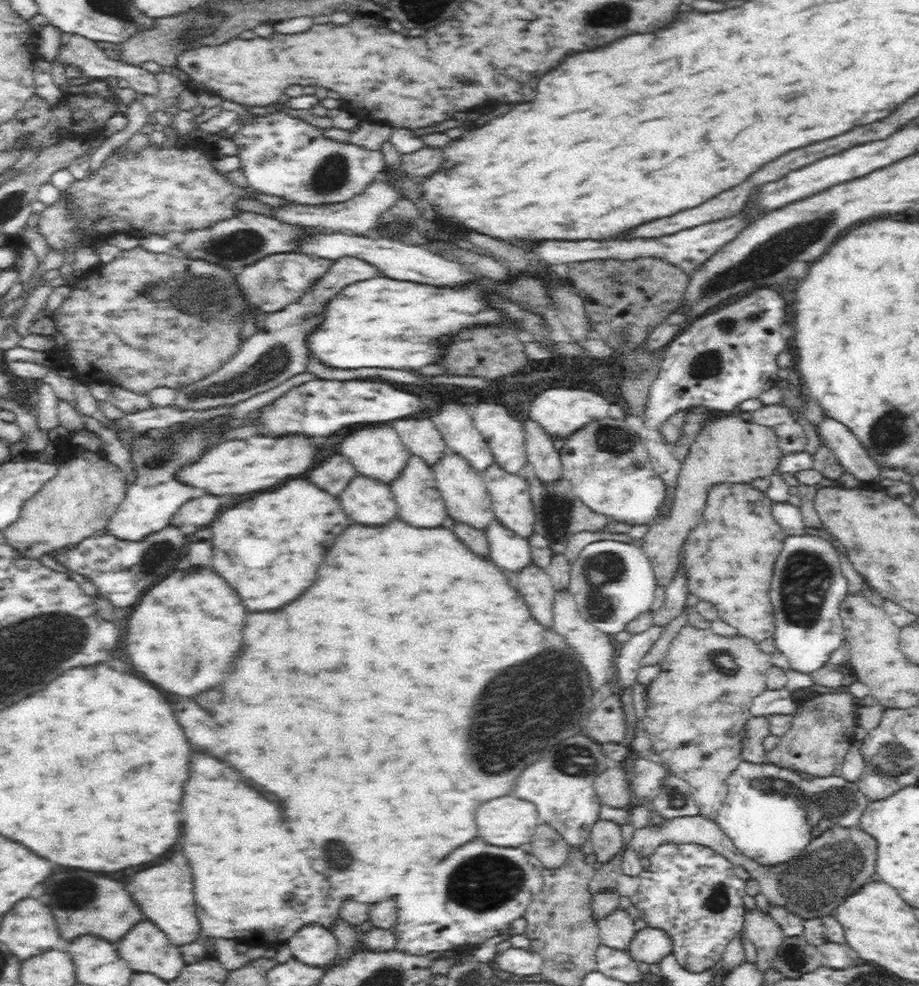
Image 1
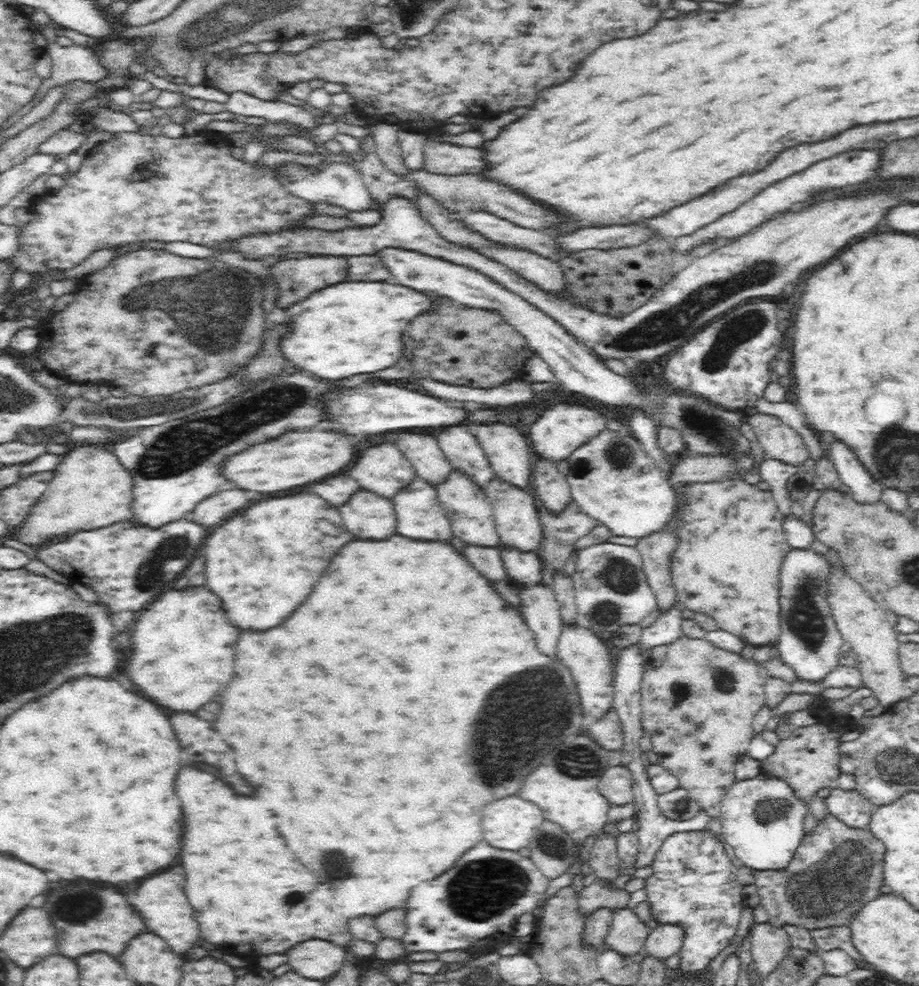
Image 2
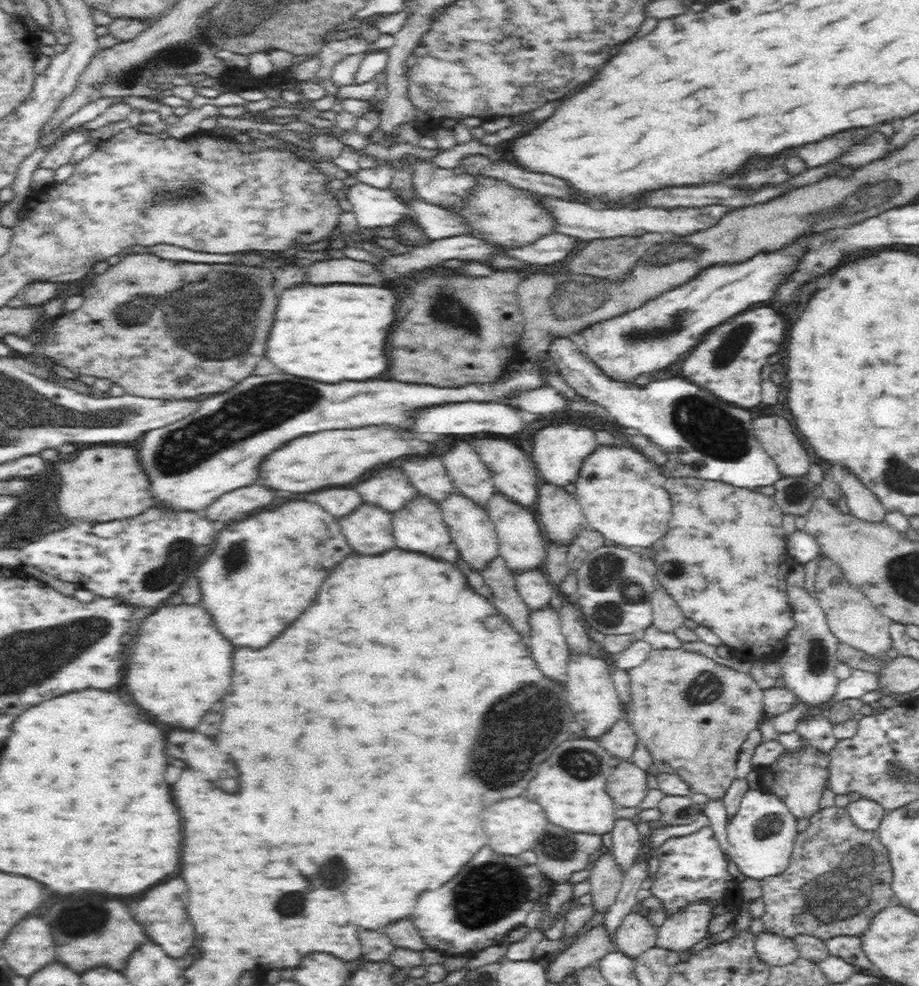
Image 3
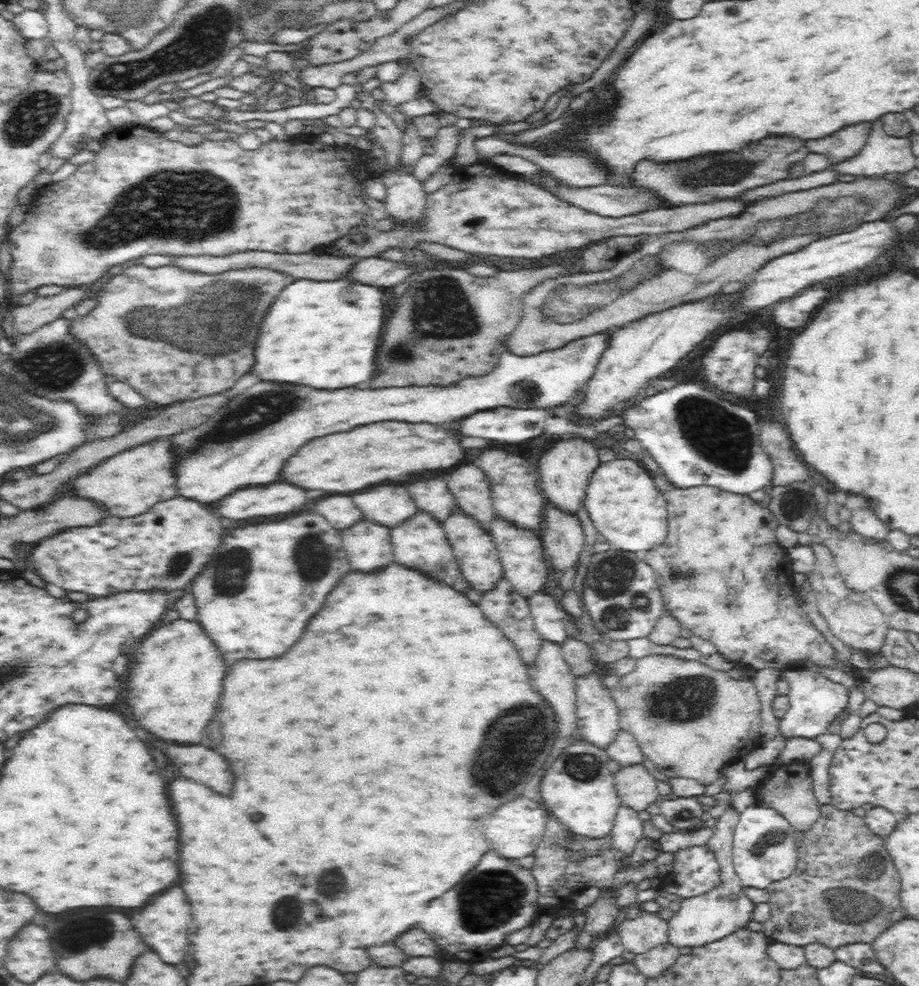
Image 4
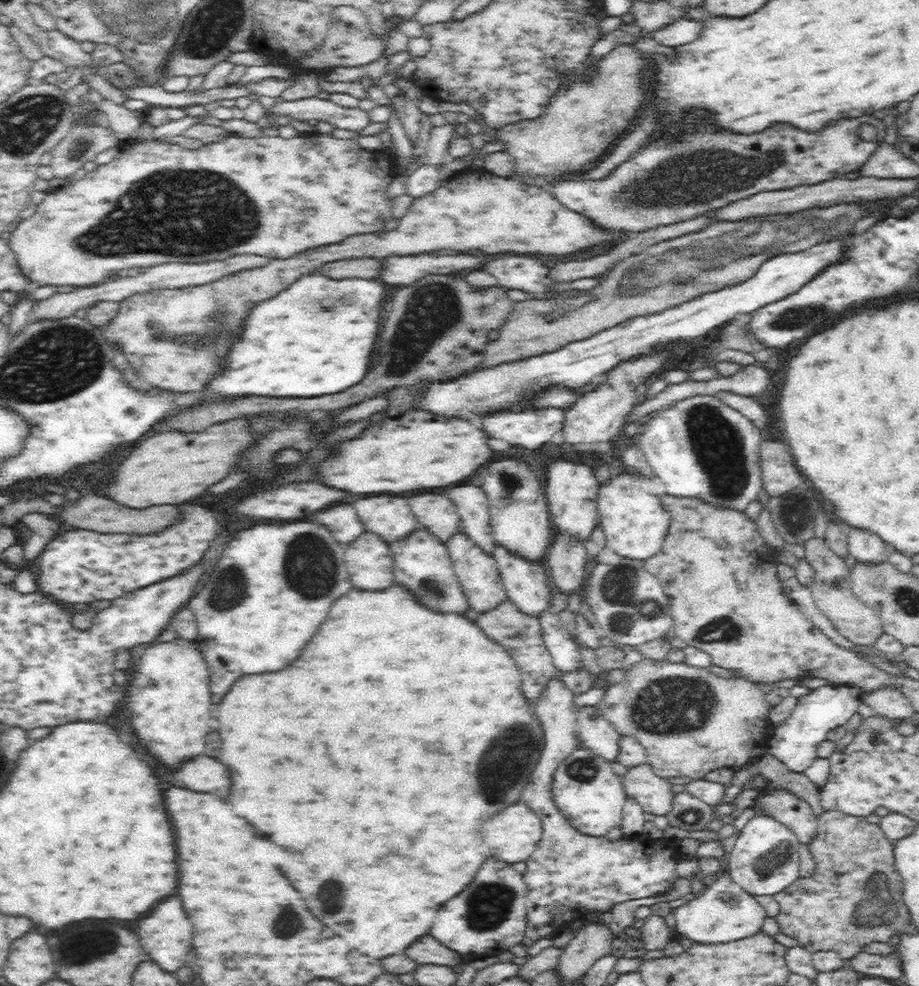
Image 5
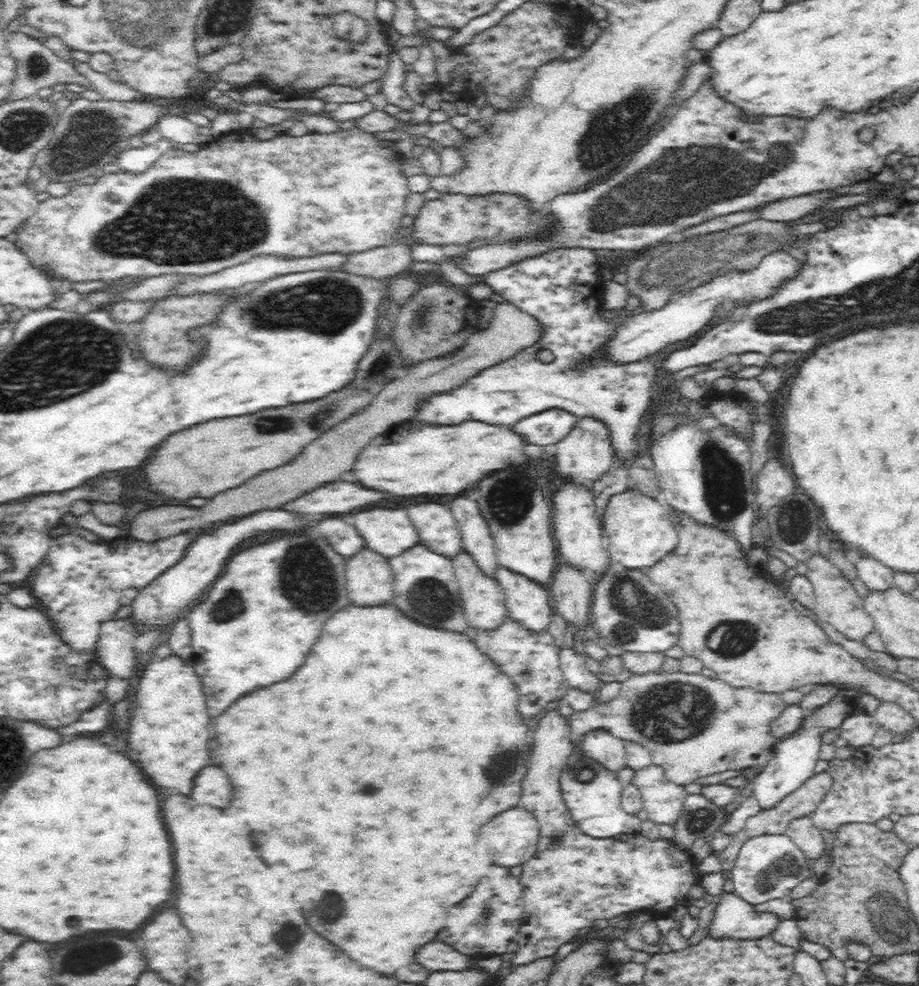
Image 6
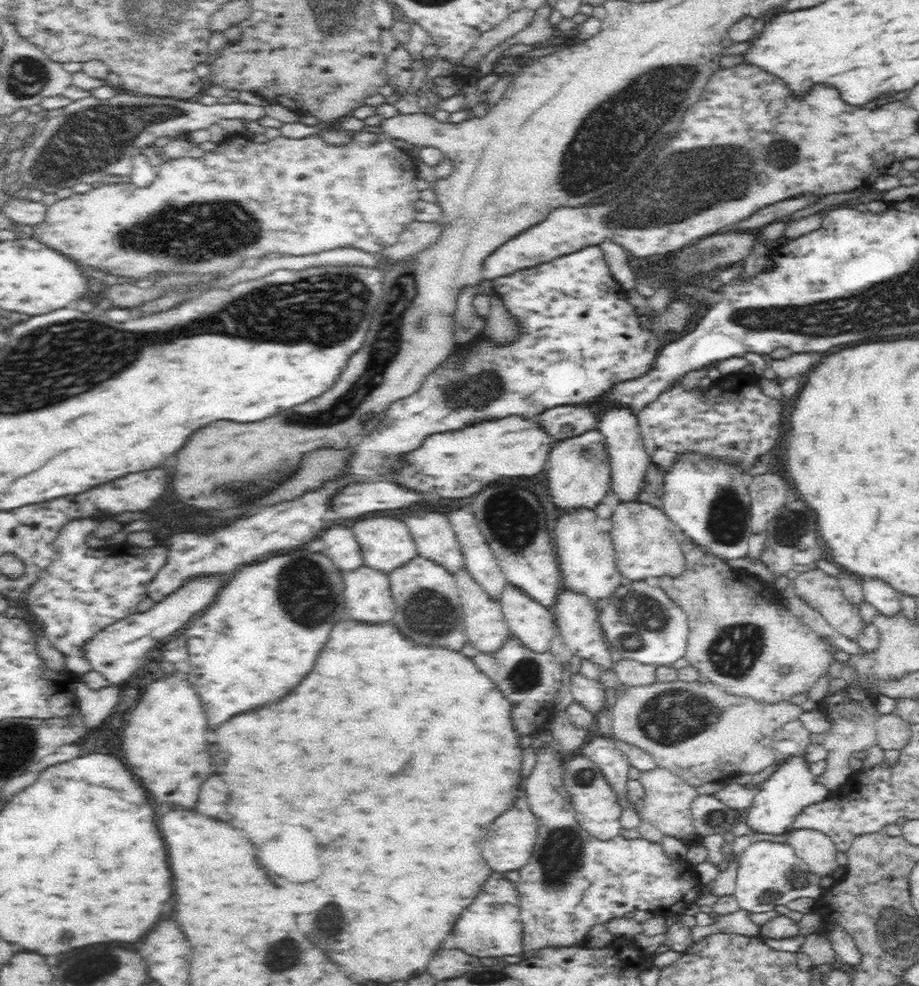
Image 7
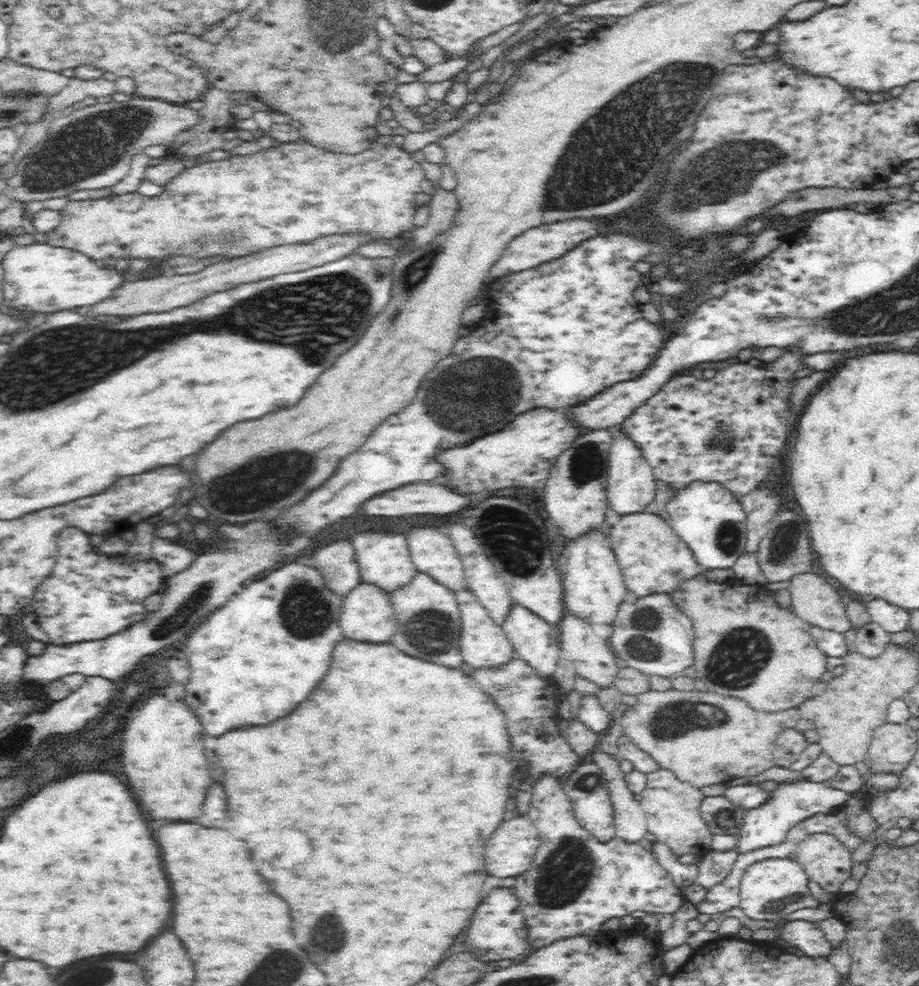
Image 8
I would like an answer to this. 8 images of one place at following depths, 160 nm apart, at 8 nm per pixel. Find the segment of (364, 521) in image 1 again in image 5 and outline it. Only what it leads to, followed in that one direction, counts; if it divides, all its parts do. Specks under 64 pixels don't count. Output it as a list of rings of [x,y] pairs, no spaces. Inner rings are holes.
[[[365,533],[356,543],[345,546],[345,563],[353,588],[362,593],[382,592],[390,588],[394,584],[391,555],[388,544],[376,534]]]

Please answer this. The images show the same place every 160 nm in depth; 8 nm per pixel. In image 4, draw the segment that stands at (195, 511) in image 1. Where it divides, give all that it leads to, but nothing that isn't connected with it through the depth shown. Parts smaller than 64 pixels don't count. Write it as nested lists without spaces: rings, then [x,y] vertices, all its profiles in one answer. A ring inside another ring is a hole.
[[[276,482],[268,486],[236,490],[234,494],[224,497],[218,512],[230,520],[268,518],[300,512],[308,502],[308,490],[302,490],[296,484]]]

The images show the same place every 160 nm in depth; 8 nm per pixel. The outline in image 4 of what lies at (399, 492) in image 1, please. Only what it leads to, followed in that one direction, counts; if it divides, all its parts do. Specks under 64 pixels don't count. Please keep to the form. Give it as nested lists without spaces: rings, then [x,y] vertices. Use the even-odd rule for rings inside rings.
[[[421,510],[412,516],[411,520],[402,522],[400,526],[389,529],[390,541],[393,548],[395,564],[408,570],[417,570],[419,574],[427,576],[429,580],[435,580],[439,584],[450,586],[456,592],[466,594],[468,583],[461,576],[459,566],[453,556],[452,547],[449,545],[443,524],[433,520],[429,514]]]

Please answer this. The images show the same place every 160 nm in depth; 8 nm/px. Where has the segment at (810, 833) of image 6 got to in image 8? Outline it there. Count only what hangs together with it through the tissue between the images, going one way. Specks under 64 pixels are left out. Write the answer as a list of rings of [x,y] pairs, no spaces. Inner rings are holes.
[[[807,835],[793,850],[808,881],[816,882],[824,892],[838,896],[844,882],[852,879],[852,868],[856,866],[852,847],[834,835]]]

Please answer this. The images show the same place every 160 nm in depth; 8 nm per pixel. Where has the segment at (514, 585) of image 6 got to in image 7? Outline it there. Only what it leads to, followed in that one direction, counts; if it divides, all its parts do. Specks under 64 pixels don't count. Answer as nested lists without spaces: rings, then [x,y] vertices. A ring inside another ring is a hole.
[[[510,584],[504,588],[500,605],[512,638],[519,640],[525,650],[540,655],[550,651],[552,638],[558,630],[548,608],[532,601]]]

